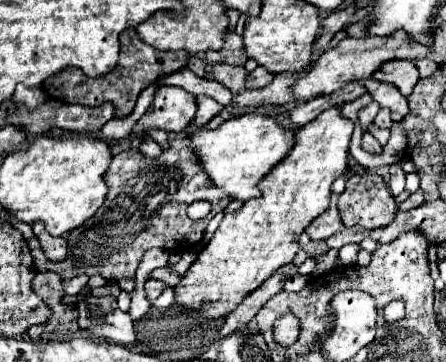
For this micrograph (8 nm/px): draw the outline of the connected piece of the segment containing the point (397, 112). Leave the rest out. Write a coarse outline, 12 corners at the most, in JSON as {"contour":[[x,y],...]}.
{"contour":[[362,83],[380,107],[392,111],[392,121],[402,121],[408,101],[394,85]]}

